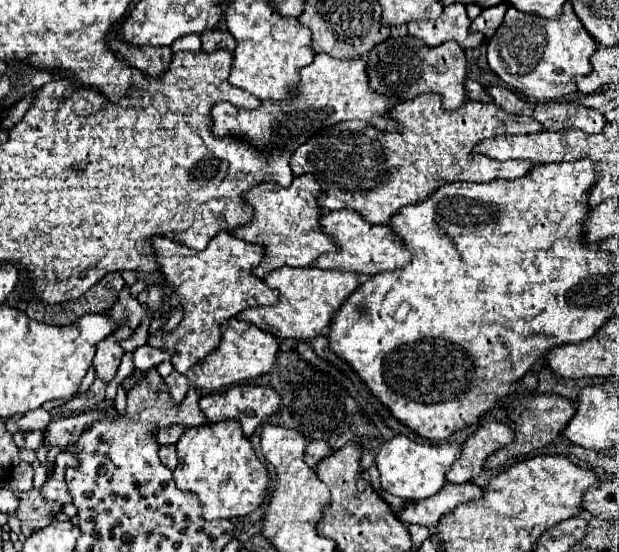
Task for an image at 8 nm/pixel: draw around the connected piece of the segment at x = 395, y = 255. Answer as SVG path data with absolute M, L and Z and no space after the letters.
M339 210L339 212L325 212L319 218L319 226L329 238L333 236L337 252L333 254L321 254L311 266L321 268L321 270L349 270L357 274L377 274L377 272L387 272L387 270L397 270L403 268L409 262L409 250L403 246L401 240L391 232L389 226L377 226L367 220L363 220L357 212L353 210Z

